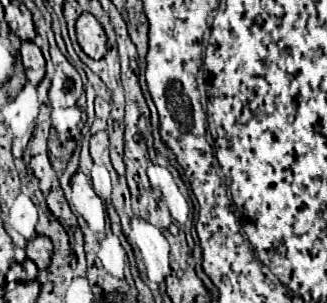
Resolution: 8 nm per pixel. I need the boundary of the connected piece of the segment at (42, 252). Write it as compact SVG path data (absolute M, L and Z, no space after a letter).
M35 236L33 240L27 242L27 258L37 264L39 270L45 270L49 266L51 254L53 254L53 244L47 236Z

